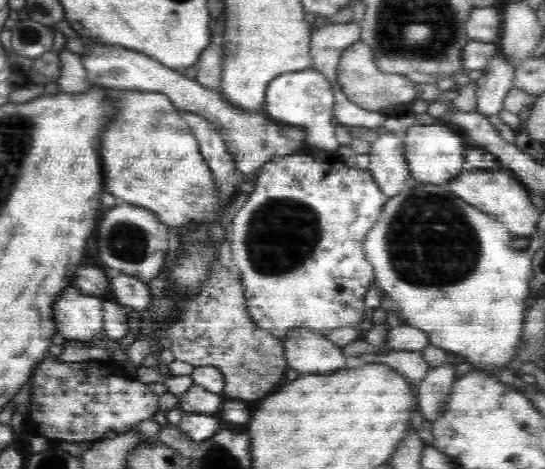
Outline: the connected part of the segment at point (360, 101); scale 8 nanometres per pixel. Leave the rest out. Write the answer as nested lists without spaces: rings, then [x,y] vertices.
[[[355,42],[346,50],[343,50],[337,67],[338,85],[347,98],[360,108],[371,111],[381,111],[383,114],[395,116],[411,111],[411,107],[417,100],[417,90],[411,79],[399,73],[385,73],[379,71],[375,63],[375,55],[365,42]]]

